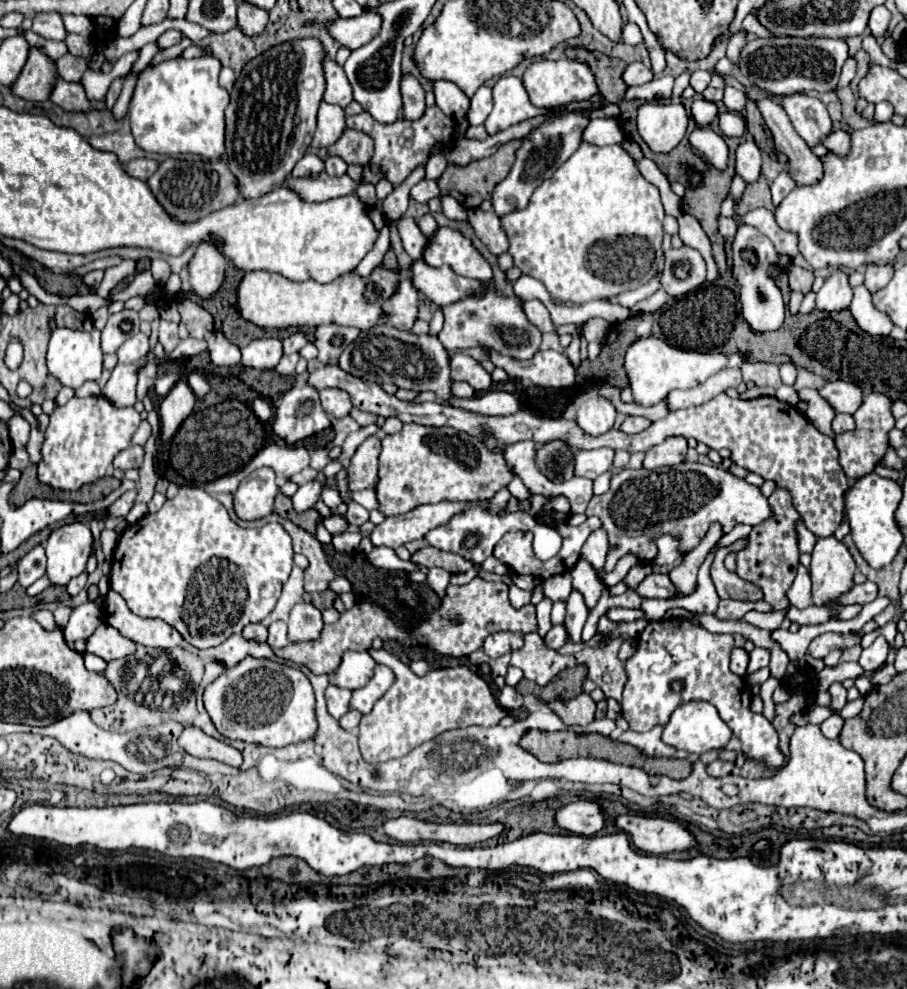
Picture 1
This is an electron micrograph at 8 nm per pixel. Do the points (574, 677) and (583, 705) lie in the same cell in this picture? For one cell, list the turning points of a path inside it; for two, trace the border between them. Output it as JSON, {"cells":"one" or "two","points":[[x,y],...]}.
{"cells":"two","points":[[548,704],[550,702],[553,702],[554,700],[571,700],[572,698],[576,698],[576,696],[579,696],[583,692]]}

